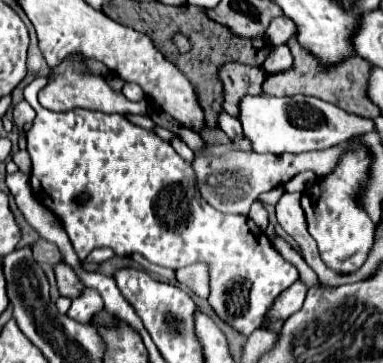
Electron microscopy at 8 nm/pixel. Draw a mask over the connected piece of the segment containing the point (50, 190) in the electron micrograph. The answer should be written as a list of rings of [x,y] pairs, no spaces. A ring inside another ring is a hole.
[[[36,77],[24,89],[24,99],[36,111],[34,125],[26,133],[28,153],[32,159],[30,187],[36,199],[52,211],[68,231],[80,259],[84,261],[96,247],[110,247],[118,257],[140,253],[150,263],[168,269],[208,263],[208,303],[214,313],[244,337],[248,337],[254,329],[264,327],[274,299],[299,278],[297,269],[272,249],[272,243],[264,231],[256,227],[250,217],[224,215],[210,207],[196,189],[192,165],[184,163],[168,141],[162,141],[156,133],[130,123],[120,113],[100,113],[80,107],[62,113],[48,111],[38,103],[38,93],[46,85],[48,77]],[[82,195],[86,195],[86,201],[80,201]]]

